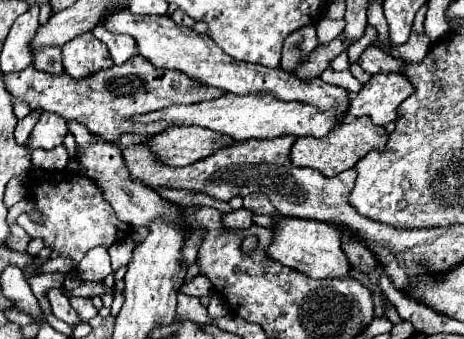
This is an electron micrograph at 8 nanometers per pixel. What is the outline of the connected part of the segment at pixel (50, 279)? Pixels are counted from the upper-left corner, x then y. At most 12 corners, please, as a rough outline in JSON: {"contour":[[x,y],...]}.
{"contour":[[28,266],[25,277],[42,312],[50,312],[44,296],[50,289],[63,286],[65,274],[36,274]]}

